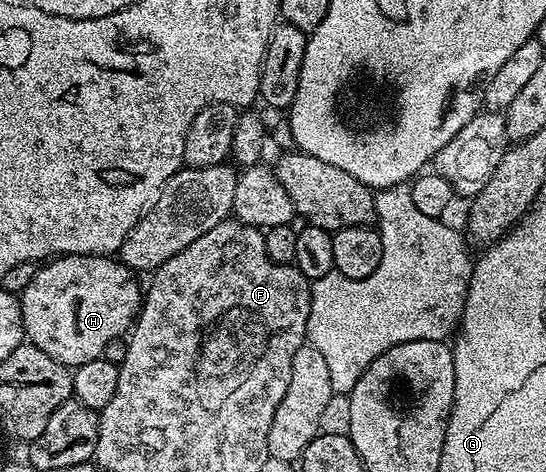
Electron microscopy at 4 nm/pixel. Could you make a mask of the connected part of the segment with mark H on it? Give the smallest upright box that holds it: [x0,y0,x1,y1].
[19,255,141,369]

